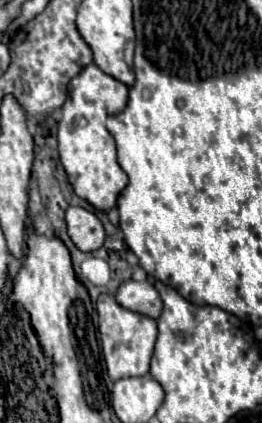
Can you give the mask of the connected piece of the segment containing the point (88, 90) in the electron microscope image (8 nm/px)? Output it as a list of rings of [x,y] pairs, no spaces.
[[[96,64],[86,66],[68,86],[68,100],[62,106],[58,124],[58,154],[74,192],[96,210],[116,208],[116,200],[128,184],[128,176],[116,162],[116,144],[106,130],[106,118],[122,112],[128,102],[128,86],[104,74]]]

